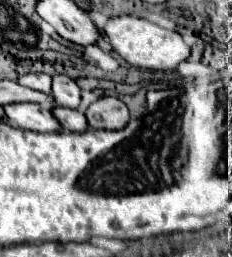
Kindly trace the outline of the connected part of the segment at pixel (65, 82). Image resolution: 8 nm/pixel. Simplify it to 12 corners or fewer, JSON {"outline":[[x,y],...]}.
{"outline":[[54,76],[58,106],[78,108],[80,88],[68,76]]}

